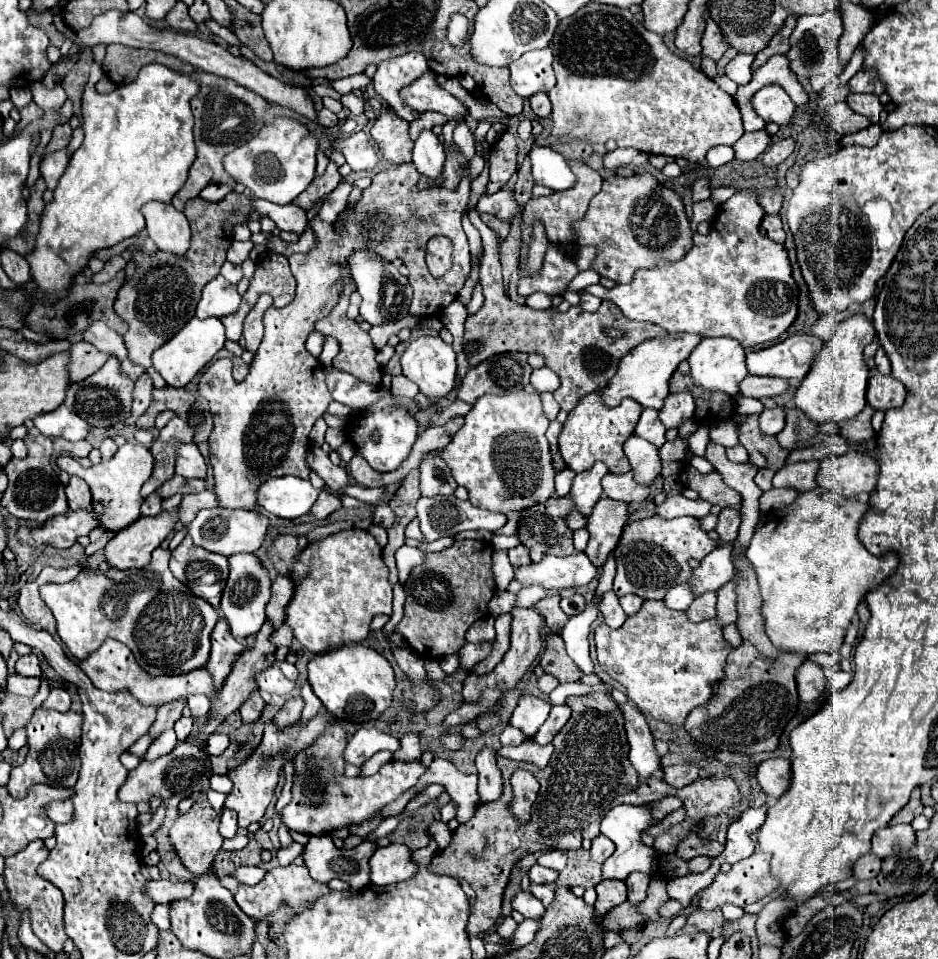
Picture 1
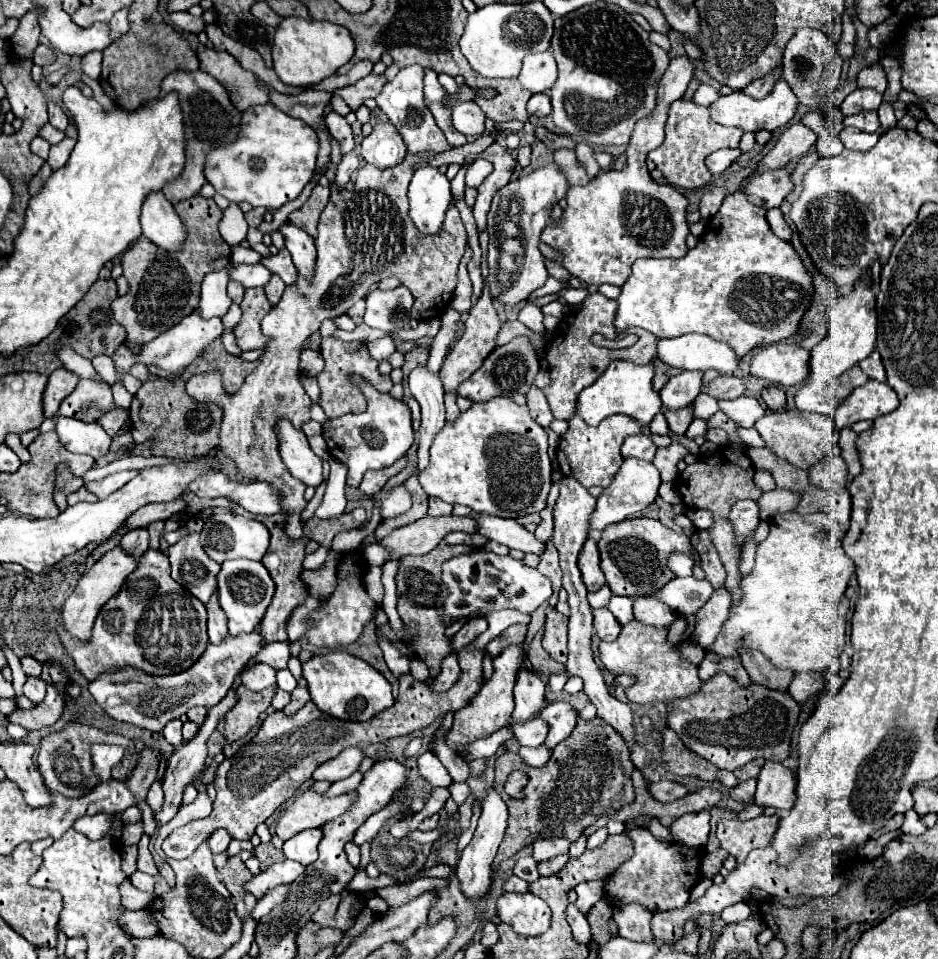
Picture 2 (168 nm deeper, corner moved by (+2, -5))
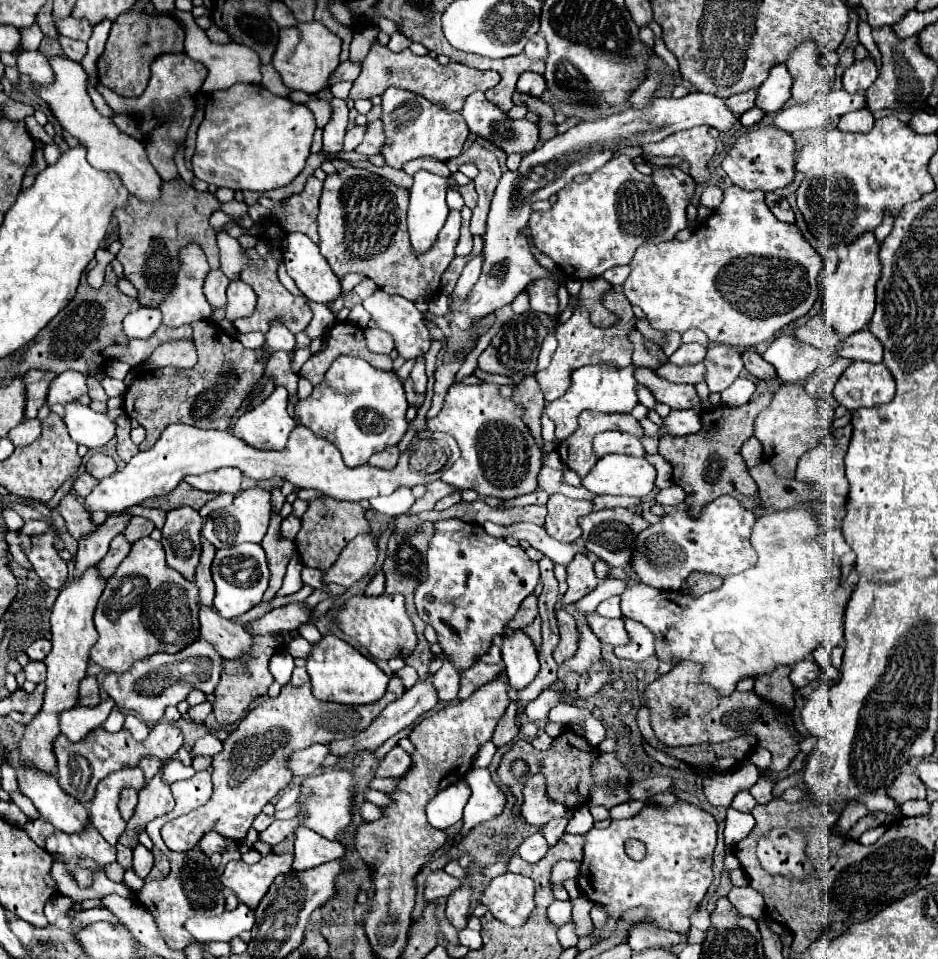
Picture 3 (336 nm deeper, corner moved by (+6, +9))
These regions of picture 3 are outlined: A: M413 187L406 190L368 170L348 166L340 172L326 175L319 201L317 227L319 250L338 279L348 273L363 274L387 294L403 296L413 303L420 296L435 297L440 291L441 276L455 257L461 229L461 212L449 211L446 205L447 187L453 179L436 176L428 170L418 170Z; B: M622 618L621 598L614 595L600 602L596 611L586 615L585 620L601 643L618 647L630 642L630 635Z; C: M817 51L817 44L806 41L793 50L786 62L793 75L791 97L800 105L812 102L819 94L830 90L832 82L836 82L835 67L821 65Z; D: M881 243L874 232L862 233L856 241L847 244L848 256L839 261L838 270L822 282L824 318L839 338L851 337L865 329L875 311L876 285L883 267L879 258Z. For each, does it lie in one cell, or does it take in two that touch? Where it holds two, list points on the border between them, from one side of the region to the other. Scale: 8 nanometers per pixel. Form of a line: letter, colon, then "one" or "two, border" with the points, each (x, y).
A: two, border (409, 190), (406, 229), (408, 243), (417, 254), (423, 253), (435, 241), (449, 211)
B: two, border (595, 612), (604, 617), (621, 619)
C: one
D: one

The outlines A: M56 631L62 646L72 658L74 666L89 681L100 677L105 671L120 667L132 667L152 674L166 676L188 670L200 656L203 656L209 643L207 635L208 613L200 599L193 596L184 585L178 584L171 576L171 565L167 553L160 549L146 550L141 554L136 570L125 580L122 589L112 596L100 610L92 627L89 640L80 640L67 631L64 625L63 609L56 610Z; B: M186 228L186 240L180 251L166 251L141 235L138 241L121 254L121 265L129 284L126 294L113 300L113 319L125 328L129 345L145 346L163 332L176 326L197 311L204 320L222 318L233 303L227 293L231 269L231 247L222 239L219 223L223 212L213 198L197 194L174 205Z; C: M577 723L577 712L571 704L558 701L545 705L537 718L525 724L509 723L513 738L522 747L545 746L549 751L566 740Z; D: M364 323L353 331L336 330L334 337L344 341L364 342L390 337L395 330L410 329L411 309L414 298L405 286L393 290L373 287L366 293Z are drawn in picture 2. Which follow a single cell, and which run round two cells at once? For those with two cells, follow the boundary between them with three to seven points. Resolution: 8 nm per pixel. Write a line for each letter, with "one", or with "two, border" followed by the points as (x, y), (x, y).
A: one
B: two, border (229, 260), (223, 267), (219, 270), (211, 271), (201, 281), (196, 306), (197, 310)
C: two, border (539, 716), (547, 726), (543, 744)
D: two, border (363, 323), (376, 327), (389, 333)

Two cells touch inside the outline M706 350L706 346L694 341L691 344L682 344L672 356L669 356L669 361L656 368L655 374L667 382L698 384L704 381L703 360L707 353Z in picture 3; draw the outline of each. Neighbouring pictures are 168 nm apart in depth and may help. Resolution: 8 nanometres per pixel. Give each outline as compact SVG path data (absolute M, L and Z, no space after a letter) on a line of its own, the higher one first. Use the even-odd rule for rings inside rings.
M694 341L691 344L682 344L672 356L669 356L669 361L675 366L698 364L703 362L707 353L706 350L706 346Z
M670 361L656 368L655 374L667 382L695 385L704 381L705 366L703 362L685 366L675 366Z

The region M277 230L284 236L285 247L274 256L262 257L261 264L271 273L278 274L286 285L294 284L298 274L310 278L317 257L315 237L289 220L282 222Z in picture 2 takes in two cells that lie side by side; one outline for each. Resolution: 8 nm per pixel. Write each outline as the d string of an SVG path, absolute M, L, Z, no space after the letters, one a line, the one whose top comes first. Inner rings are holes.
M289 220L282 222L277 230L284 236L285 247L290 252L297 273L305 276L305 279L310 278L317 257L315 237L309 236Z
M286 247L274 256L262 257L261 264L265 268L268 268L271 273L278 274L286 285L291 285L296 282L298 275L297 269Z

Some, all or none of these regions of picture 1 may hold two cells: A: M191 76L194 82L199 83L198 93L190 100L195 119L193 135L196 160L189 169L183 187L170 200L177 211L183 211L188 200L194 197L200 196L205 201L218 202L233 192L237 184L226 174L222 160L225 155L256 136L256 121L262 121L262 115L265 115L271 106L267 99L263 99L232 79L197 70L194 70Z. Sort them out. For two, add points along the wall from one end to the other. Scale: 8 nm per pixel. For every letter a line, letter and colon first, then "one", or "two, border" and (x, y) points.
A: two, border (232, 188), (226, 183), (211, 183), (199, 193), (200, 195)

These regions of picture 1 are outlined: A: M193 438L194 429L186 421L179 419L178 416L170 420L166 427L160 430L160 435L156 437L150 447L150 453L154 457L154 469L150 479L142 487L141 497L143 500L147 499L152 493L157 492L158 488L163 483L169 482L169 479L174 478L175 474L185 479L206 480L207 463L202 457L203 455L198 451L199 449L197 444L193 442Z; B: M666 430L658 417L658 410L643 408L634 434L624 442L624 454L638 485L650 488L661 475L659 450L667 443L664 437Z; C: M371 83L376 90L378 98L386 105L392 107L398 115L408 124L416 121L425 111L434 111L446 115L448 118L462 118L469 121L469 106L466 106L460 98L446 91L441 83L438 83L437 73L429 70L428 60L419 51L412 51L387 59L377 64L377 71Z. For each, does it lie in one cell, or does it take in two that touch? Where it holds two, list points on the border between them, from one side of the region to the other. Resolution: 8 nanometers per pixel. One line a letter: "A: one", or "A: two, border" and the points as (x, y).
A: two, border (192, 442), (181, 443), (176, 448), (175, 473)
B: two, border (632, 434), (651, 442), (659, 449)
C: two, border (428, 69), (400, 94), (419, 114)

